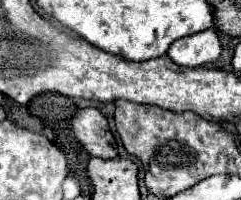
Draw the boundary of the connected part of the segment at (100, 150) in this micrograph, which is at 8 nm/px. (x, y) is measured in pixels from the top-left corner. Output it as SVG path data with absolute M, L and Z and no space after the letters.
M83 108L75 112L73 120L73 134L81 142L81 146L97 158L115 158L115 138L109 130L107 118L97 108Z

